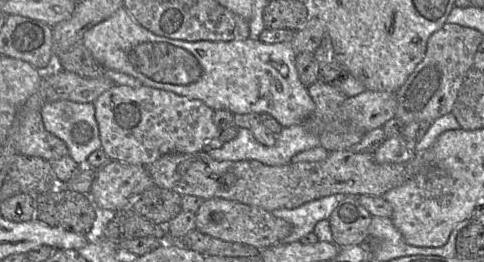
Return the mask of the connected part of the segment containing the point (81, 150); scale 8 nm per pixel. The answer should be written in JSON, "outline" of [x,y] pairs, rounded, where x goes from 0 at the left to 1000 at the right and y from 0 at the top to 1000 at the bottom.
{"outline":[[[93,389],[83,424],[93,492],[136,546],[165,634],[178,634],[184,592],[211,565],[192,393]]]}

